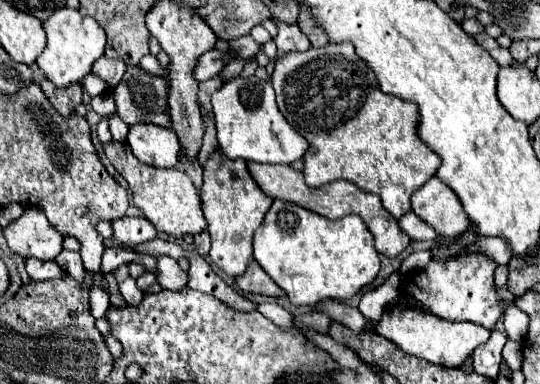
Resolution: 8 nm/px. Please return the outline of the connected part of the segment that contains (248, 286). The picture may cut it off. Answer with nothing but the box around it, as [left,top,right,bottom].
[234,262,284,296]

